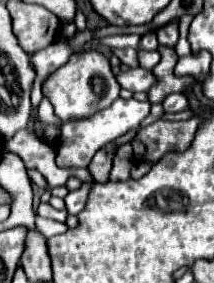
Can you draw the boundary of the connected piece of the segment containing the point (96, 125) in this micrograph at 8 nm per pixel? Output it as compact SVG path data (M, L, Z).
M117 98L113 102L113 106L105 108L101 114L94 114L89 120L65 124L61 138L57 142L57 166L66 169L87 168L94 153L105 144L114 141L127 132L131 132L131 130L139 132L143 118L149 116L149 108L151 108L149 102L139 102L135 98L129 98L129 100Z

